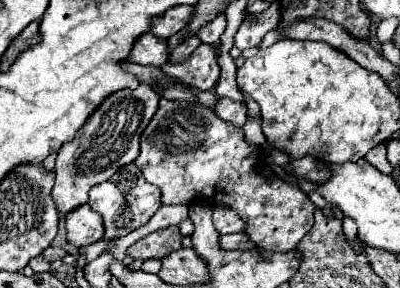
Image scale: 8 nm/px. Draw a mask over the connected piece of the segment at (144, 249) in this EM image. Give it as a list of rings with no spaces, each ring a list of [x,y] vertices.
[[[165,227],[159,229],[143,239],[139,239],[135,245],[127,249],[127,257],[131,259],[161,259],[169,255],[171,251],[181,249],[181,233],[179,227]]]

